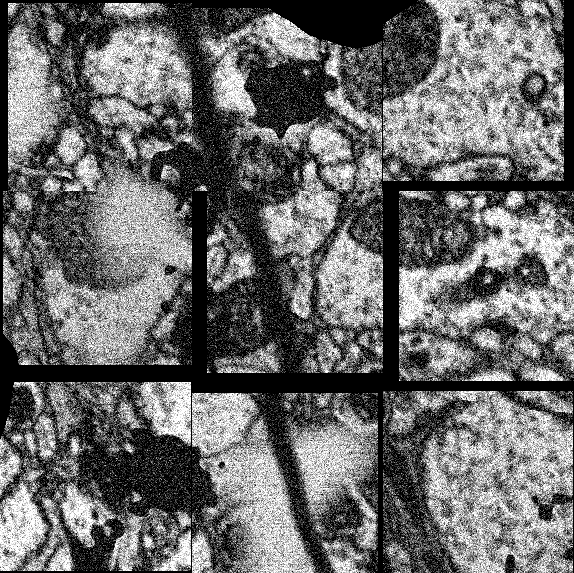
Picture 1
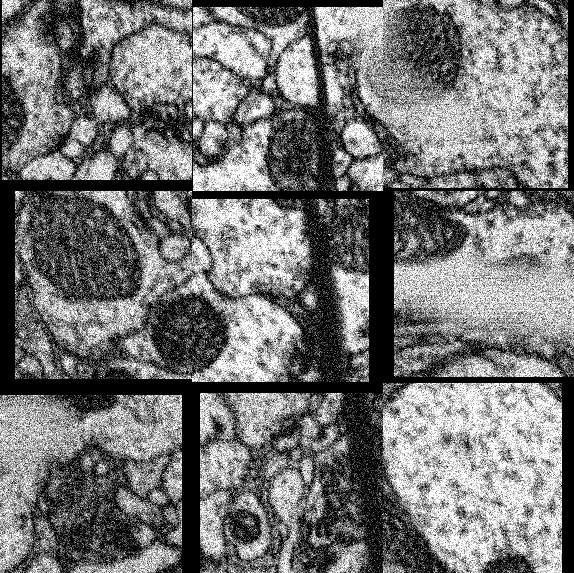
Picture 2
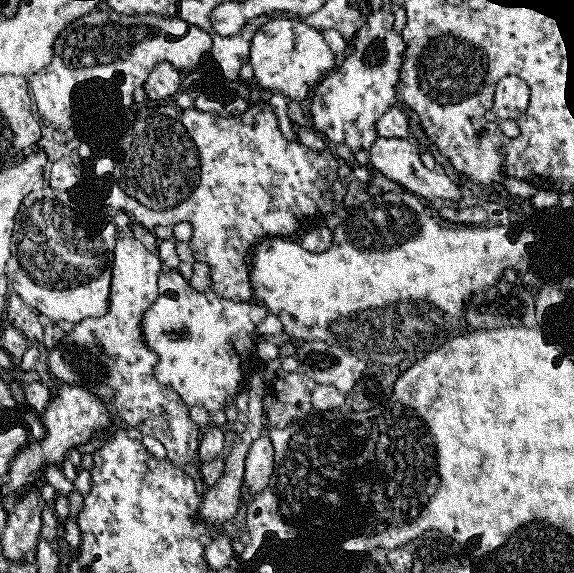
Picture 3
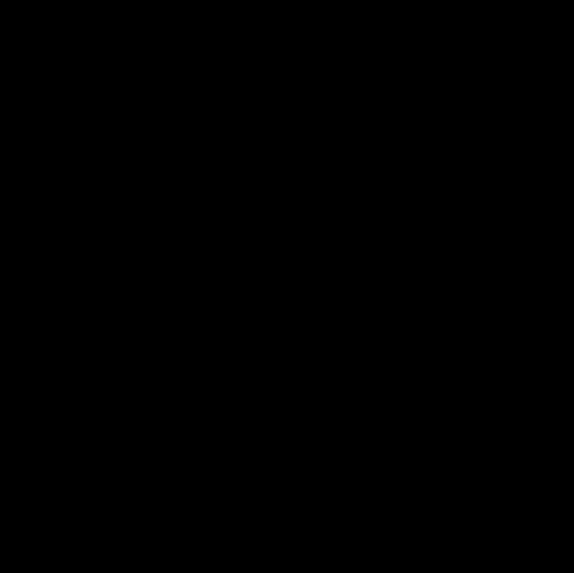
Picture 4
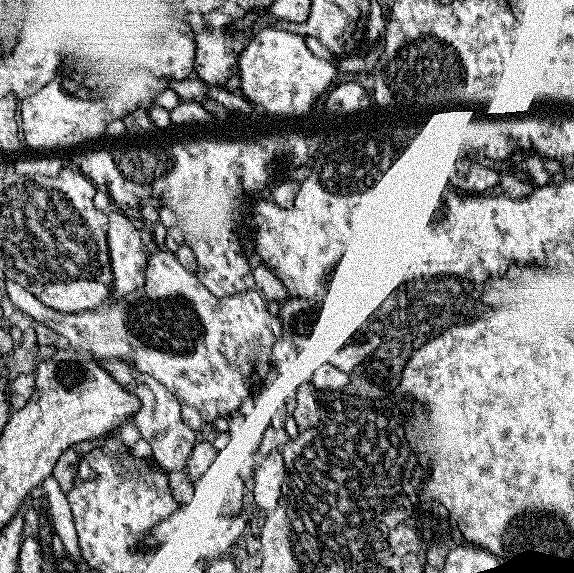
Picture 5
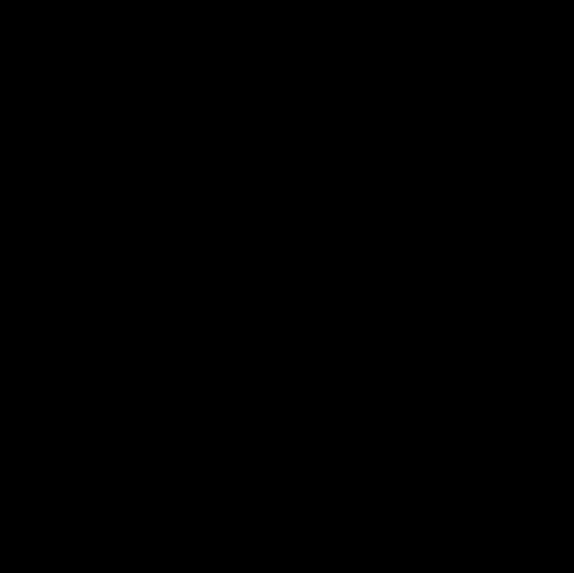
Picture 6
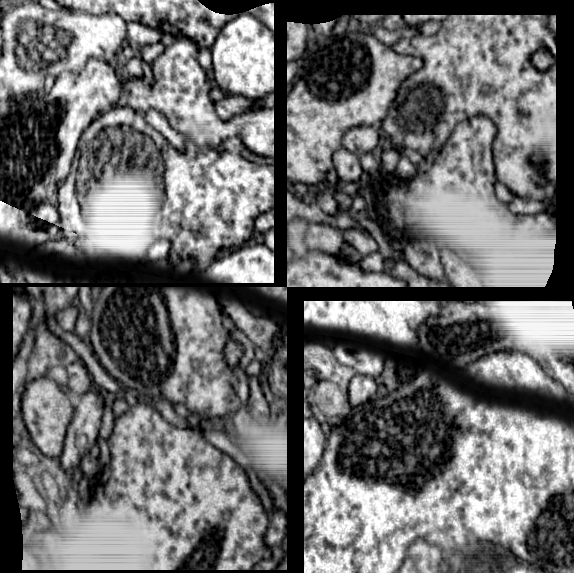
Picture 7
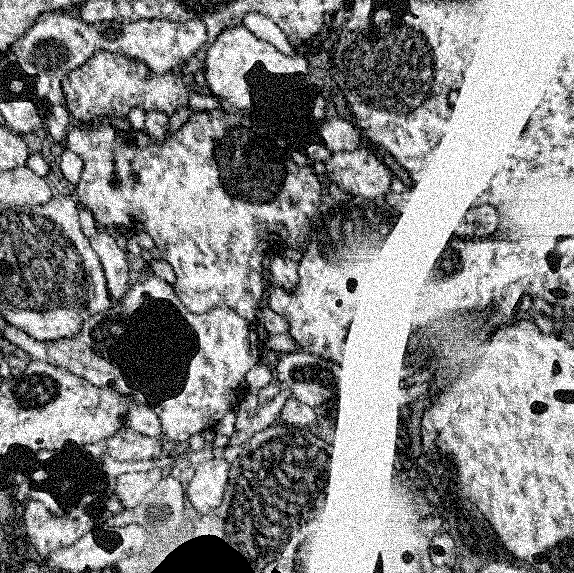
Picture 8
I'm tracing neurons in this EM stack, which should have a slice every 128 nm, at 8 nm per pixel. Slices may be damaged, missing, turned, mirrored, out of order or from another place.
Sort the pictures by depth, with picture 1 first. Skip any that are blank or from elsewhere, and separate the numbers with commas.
1, 2, 8, 5, 3, 7

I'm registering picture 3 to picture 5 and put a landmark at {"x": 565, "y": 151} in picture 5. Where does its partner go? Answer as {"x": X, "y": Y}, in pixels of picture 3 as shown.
{"x": 560, "y": 183}

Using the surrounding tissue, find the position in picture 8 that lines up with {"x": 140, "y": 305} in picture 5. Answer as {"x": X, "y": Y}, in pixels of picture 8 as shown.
{"x": 118, "y": 325}

